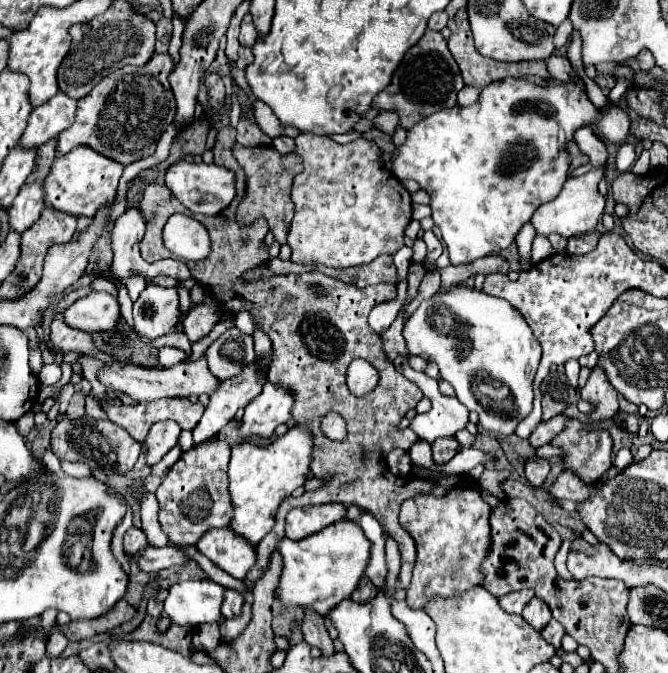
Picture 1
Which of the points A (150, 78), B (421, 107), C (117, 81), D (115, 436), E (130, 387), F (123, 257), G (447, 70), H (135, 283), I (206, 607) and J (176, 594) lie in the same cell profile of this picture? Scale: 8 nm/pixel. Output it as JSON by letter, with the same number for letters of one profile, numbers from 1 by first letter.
{"A":1,"B":2,"C":1,"D":3,"E":4,"F":5,"G":2,"H":6,"I":7,"J":7}

